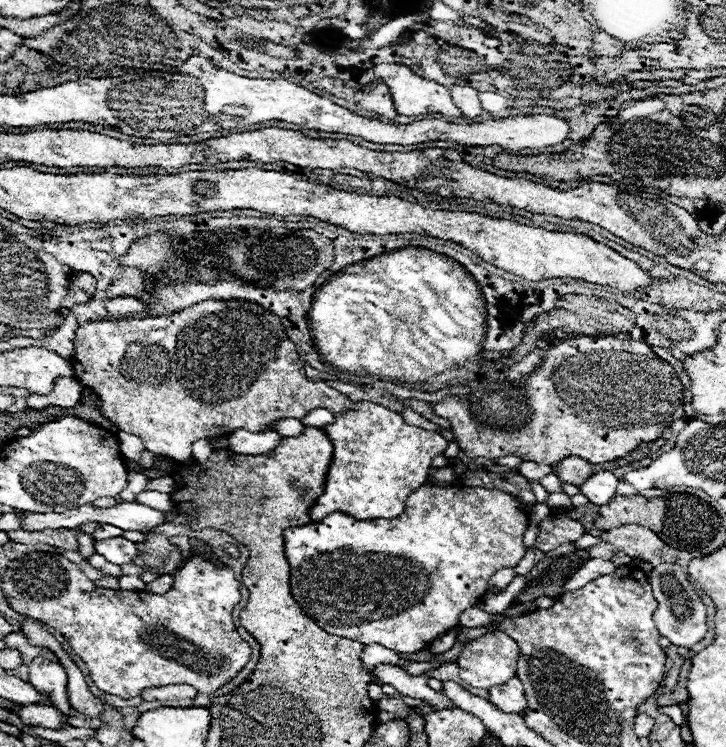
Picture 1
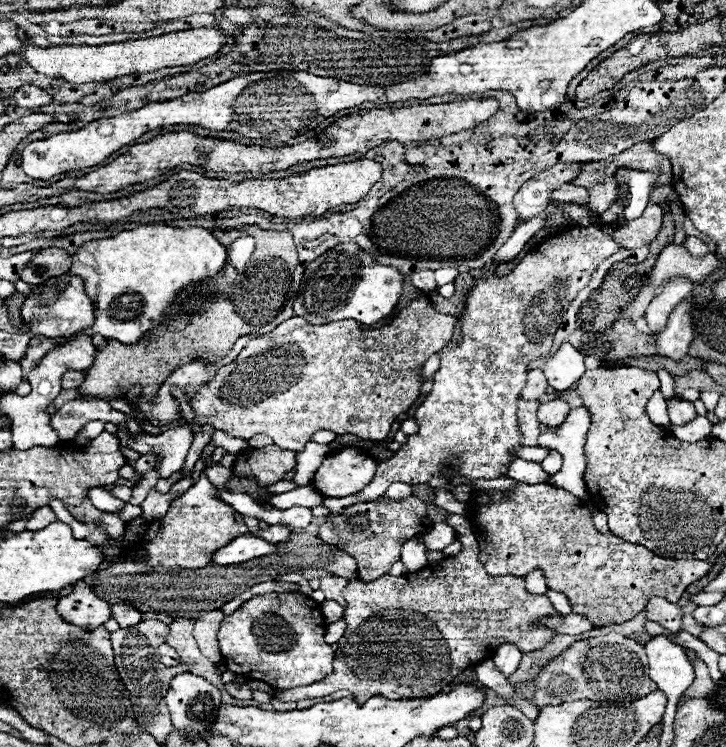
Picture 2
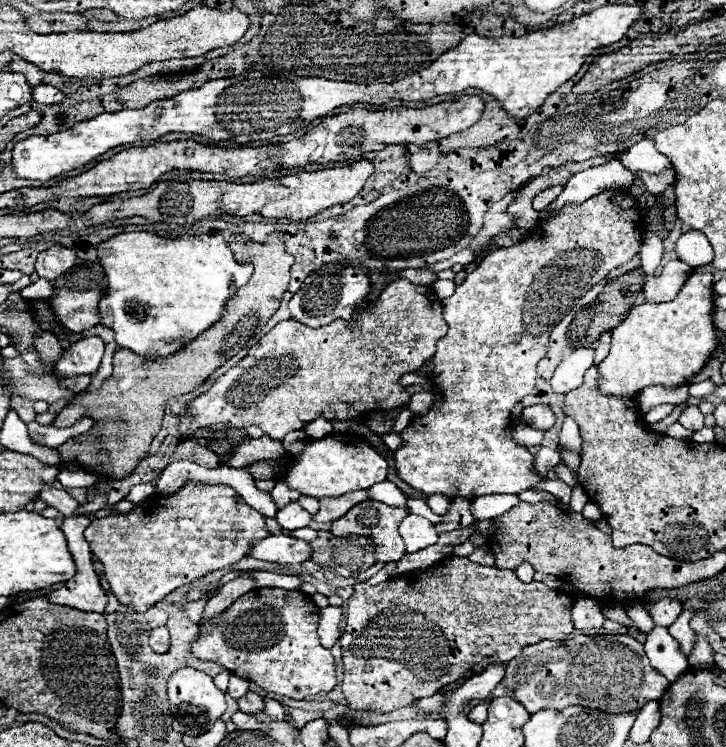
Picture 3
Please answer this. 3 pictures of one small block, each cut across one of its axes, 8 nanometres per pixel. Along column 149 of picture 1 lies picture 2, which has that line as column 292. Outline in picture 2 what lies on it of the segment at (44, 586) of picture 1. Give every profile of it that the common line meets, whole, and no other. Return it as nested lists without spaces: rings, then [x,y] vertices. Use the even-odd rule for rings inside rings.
[[[270,592],[254,596],[222,620],[218,632],[222,662],[238,676],[252,676],[280,690],[320,682],[332,674],[334,660],[334,650],[324,642],[324,626],[320,604],[306,594]]]

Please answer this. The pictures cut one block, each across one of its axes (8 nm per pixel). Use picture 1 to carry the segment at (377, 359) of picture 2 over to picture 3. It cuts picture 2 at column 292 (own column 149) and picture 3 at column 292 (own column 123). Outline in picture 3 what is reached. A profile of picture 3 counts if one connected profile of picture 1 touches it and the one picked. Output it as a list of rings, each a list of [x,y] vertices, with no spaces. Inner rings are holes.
[[[404,278],[390,282],[380,298],[366,310],[352,316],[352,320],[334,320],[322,328],[308,328],[296,320],[278,322],[258,344],[254,344],[246,358],[220,376],[214,386],[192,400],[186,416],[180,420],[178,430],[182,438],[192,438],[198,428],[218,424],[224,428],[246,428],[256,424],[274,440],[282,440],[288,432],[302,430],[318,416],[328,420],[360,420],[370,410],[392,410],[408,404],[410,394],[398,386],[398,380],[418,370],[428,358],[434,356],[436,344],[446,336],[448,324],[442,318],[442,302],[428,286],[416,286]]]

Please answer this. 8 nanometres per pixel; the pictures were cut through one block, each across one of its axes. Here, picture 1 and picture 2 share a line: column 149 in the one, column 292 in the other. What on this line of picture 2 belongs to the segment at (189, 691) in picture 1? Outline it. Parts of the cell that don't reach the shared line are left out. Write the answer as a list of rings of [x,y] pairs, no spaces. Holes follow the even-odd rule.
[[[448,514],[446,520],[458,534],[462,542],[462,552],[452,558],[444,558],[436,562],[432,568],[426,566],[416,574],[388,576],[374,582],[352,580],[344,588],[346,608],[342,618],[348,628],[344,636],[338,640],[338,650],[334,658],[334,672],[326,676],[318,684],[298,686],[290,690],[276,690],[274,698],[282,702],[298,702],[302,698],[322,698],[332,694],[334,690],[350,690],[358,704],[364,704],[374,694],[384,696],[388,700],[400,698],[424,698],[438,694],[444,686],[448,686],[462,670],[476,662],[488,660],[500,644],[516,644],[522,652],[534,652],[544,648],[556,632],[546,628],[542,618],[550,614],[558,614],[546,594],[530,594],[524,588],[524,578],[518,576],[490,576],[484,570],[484,564],[478,560],[478,542],[472,532],[472,526],[462,514]]]

